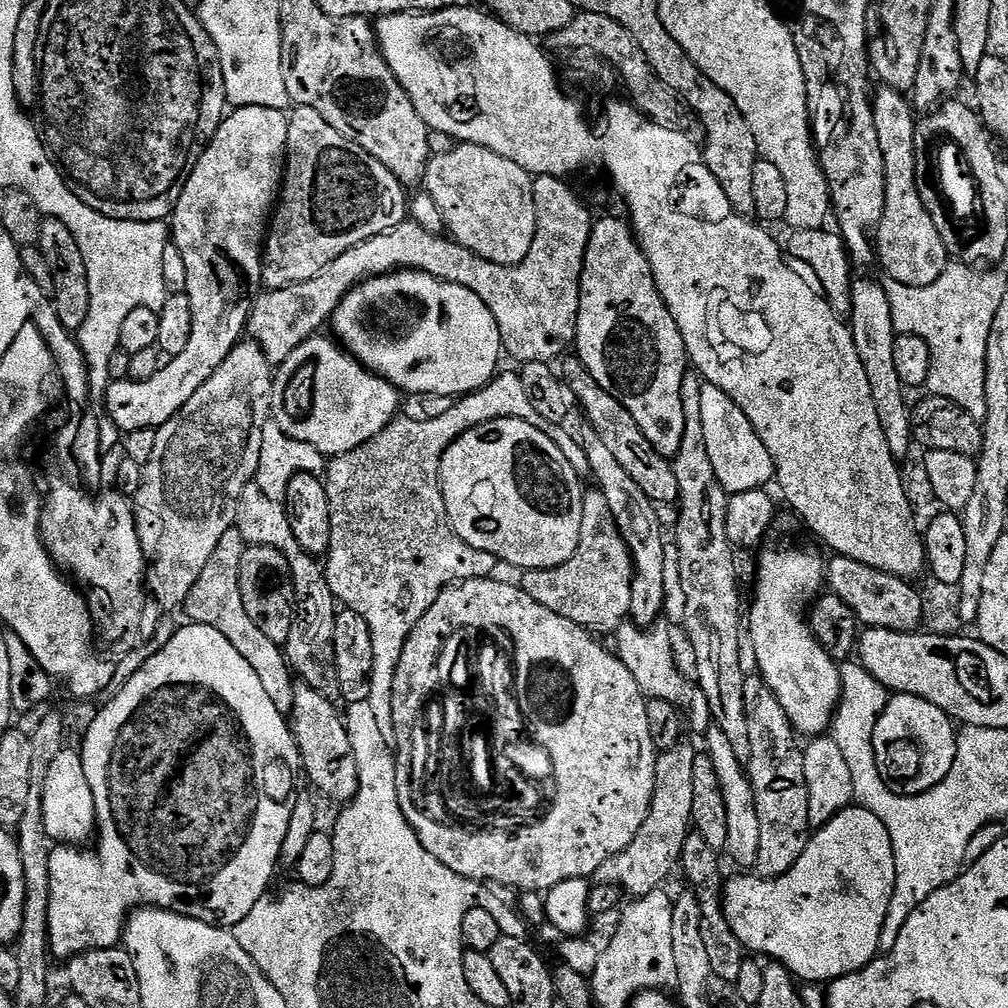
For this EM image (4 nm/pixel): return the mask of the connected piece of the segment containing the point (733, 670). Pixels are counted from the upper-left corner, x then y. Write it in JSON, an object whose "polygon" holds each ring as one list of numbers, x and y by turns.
{"polygon":[[689,370,684,373,682,382,682,414,685,418,685,430,682,434,682,446,674,458,676,477,680,499,680,517,676,520,674,541,680,555,682,592,686,596,686,614,682,631,688,635,688,644,692,647,692,656,696,659,695,683,706,694,706,702,710,706,710,714,715,727,726,734,730,746,734,746,734,754,738,754,738,762,744,765,750,762,750,722,746,720,746,698,742,694,742,686,746,669,740,661,740,632,742,636,742,608,740,612,740,584,736,581,736,560,732,557,734,547,726,536,726,510,729,493,718,482,718,474,714,474,714,466,710,463,710,454,706,454,706,434,702,431,702,377,699,372]]}

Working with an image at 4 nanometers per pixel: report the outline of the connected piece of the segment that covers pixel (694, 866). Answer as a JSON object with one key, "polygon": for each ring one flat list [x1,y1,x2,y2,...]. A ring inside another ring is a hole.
{"polygon":[[692,832,689,833,686,842,683,844,680,868,682,872,684,870,692,884,693,888,691,889,702,908,704,920,702,939,705,941,706,950,709,951,713,977,716,977,719,981,721,979,728,984,734,984,746,959,746,950,725,918,723,909,724,877,722,878,722,870,717,856,719,856,717,851,705,842,699,833]]}

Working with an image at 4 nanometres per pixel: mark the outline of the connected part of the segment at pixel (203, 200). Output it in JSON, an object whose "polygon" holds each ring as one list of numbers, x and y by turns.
{"polygon":[[246,106,229,111,216,126,214,138,192,167,188,181,170,217,170,240,178,246,182,262,186,262,186,286,184,292,190,302,192,329,182,354,171,357,154,378,149,380,114,381,104,392,103,407,108,407,112,420,127,434,134,430,161,428,226,362,233,348,241,343,246,332,248,313,252,311,252,276,262,267,262,241,266,225,278,203,286,153,288,150,288,116,281,109,266,106]]}

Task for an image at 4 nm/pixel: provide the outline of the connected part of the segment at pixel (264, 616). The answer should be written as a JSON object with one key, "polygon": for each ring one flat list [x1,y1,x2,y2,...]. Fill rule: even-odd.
{"polygon":[[254,544,243,549,240,556,240,589,242,602,246,606,246,614,250,614,250,622,270,638,270,642,284,646,290,638,290,626,296,617,296,595,294,594,294,578,290,574,290,562,276,548,268,544]]}

